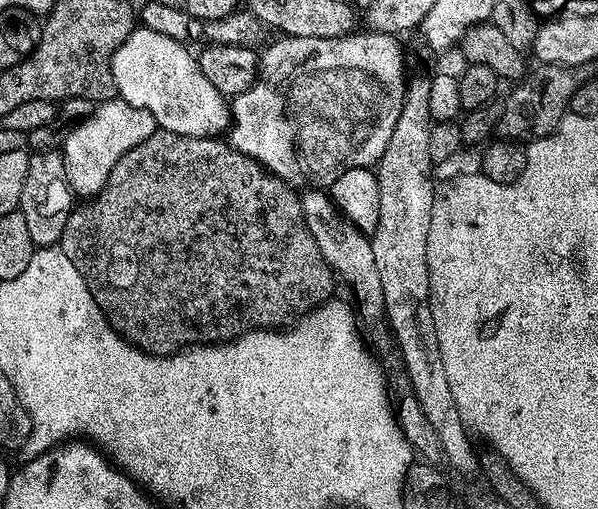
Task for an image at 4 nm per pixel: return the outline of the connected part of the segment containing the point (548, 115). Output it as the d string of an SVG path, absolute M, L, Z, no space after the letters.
M541 65L537 70L530 72L520 83L514 84L505 101L505 106L500 106L495 130L498 138L518 143L530 143L538 141L540 137L546 137L557 129L557 124L562 121L569 107L569 100L575 95L579 84L579 77L576 77L574 70L568 65Z

